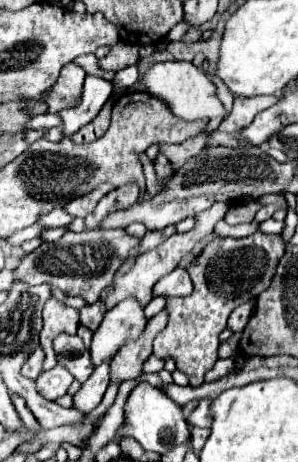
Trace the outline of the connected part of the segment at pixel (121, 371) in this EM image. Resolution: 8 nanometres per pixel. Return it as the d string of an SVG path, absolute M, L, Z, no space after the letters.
M161 310L155 318L147 322L143 334L135 342L129 342L119 350L119 354L111 362L111 382L125 382L141 376L141 368L151 356L151 344L155 336L165 328L165 324L167 312Z

